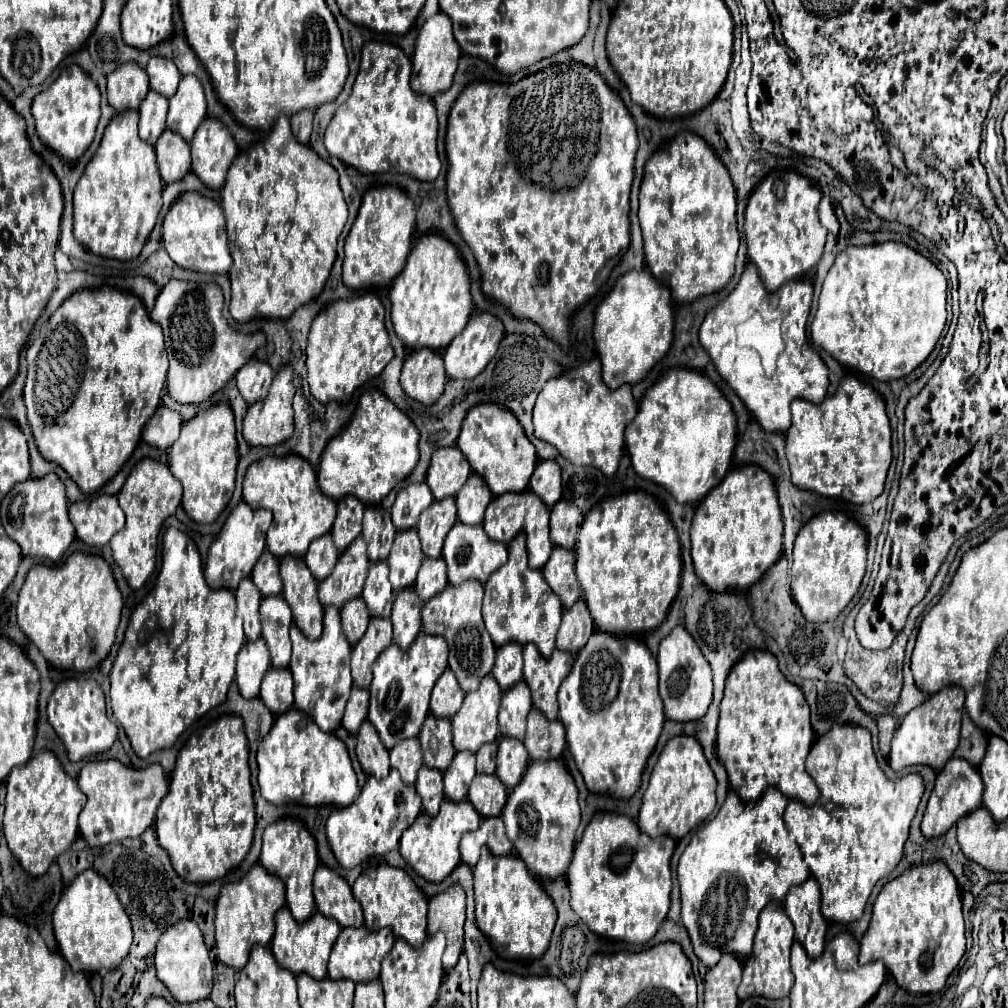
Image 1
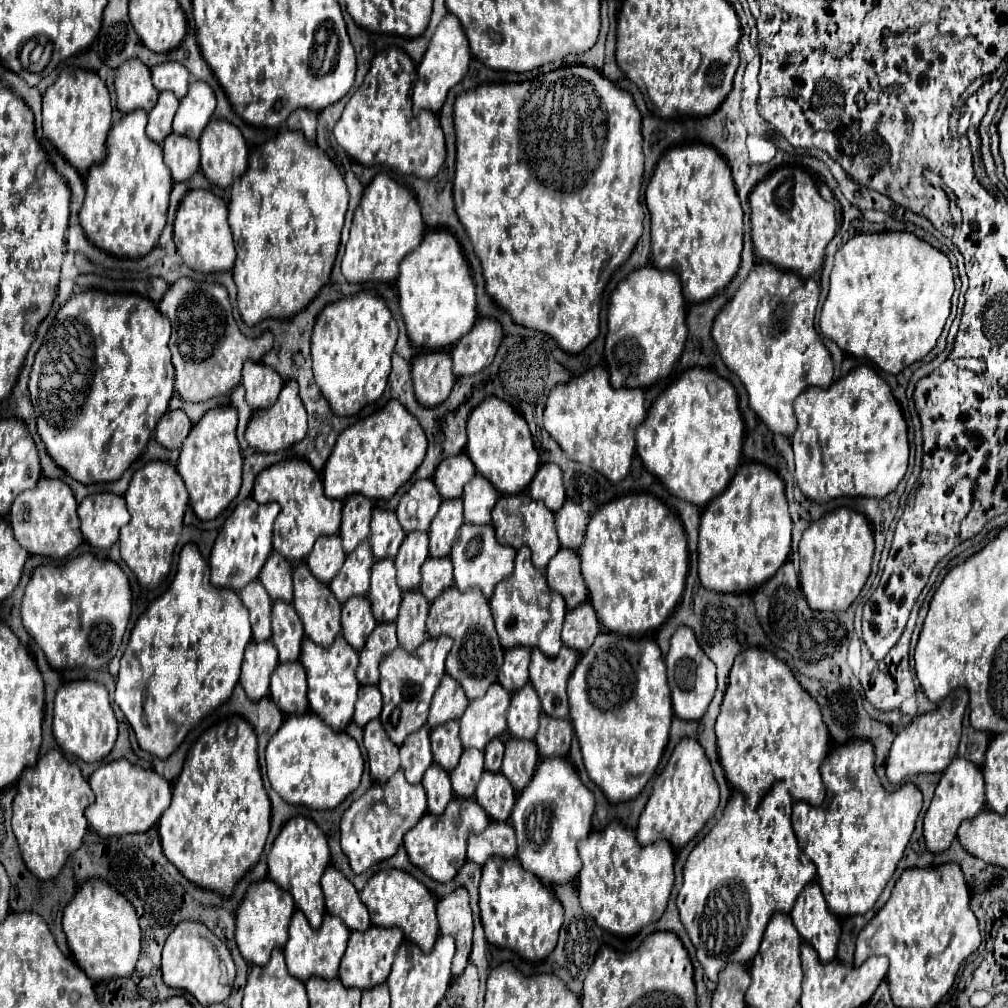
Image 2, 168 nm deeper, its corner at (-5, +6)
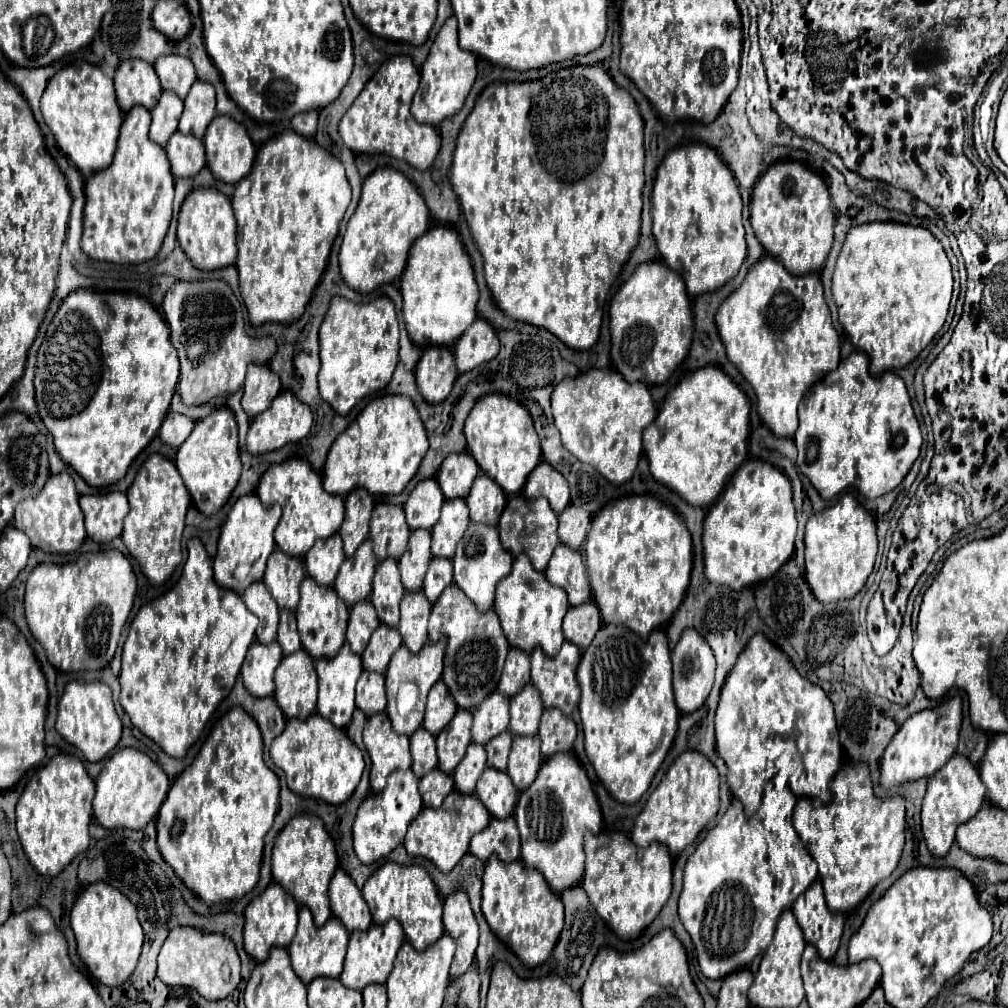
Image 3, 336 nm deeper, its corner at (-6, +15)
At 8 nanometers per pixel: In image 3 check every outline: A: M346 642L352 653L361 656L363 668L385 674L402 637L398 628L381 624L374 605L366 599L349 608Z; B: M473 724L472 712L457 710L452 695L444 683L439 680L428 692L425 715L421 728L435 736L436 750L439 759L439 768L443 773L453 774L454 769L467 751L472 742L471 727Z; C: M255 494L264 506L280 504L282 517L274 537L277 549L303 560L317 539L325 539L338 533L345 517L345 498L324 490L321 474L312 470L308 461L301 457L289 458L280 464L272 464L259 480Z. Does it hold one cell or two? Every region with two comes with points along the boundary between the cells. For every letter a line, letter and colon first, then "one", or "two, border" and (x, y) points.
A: two, border (381, 624), (369, 636), (362, 655)
B: two, border (457, 710), (446, 726), (435, 736)
C: one

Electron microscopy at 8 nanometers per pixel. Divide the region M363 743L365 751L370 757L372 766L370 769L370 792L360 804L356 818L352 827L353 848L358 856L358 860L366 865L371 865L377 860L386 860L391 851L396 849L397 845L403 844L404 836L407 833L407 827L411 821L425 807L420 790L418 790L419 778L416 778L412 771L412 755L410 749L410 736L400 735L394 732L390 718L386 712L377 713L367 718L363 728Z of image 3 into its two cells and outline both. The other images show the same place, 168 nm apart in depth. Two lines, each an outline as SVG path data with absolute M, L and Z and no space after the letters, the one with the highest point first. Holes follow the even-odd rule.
M386 712L367 718L363 743L370 757L370 792L380 793L393 771L412 768L410 736L394 732Z
M412 768L398 769L389 775L387 785L380 793L368 794L363 799L352 827L354 852L362 863L371 865L377 860L386 860L397 845L403 844L407 827L425 807L418 782L419 778L416 778Z

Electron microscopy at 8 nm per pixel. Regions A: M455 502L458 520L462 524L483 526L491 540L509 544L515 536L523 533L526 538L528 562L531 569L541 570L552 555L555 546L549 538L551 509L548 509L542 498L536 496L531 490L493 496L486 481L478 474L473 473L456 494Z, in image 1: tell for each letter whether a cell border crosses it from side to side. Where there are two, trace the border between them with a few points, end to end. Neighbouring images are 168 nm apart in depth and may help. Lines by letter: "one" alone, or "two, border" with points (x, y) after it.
A: two, border (494, 496), (485, 508), (481, 525)

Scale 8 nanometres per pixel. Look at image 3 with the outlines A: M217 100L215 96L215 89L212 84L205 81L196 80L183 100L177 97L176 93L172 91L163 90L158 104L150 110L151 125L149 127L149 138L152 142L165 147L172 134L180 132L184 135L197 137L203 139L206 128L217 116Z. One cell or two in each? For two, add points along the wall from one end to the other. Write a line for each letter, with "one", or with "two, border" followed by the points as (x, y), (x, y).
A: two, border (183, 100), (180, 116), (177, 131)

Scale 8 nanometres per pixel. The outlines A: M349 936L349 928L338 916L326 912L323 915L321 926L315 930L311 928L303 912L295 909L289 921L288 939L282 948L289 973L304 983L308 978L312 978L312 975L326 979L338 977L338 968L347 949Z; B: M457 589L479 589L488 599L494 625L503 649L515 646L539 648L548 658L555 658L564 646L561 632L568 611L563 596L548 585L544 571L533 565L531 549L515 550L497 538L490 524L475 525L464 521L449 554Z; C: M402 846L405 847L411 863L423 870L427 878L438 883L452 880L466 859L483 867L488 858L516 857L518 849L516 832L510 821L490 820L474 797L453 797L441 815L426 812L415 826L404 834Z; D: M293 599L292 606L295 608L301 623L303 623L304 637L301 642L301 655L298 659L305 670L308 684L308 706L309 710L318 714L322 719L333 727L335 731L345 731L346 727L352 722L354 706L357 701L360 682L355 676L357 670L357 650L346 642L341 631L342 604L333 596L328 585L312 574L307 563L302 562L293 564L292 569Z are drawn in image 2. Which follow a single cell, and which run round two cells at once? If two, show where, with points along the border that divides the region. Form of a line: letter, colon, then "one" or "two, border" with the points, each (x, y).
A: one
B: two, border (516, 550), (511, 572), (494, 588), (489, 599)
C: two, border (490, 820), (478, 832), (471, 829), (467, 833), (466, 858)
D: two, border (341, 633), (325, 646), (315, 643), (306, 636), (304, 637)

